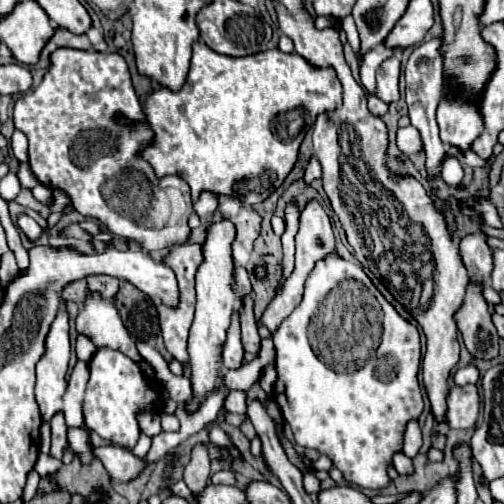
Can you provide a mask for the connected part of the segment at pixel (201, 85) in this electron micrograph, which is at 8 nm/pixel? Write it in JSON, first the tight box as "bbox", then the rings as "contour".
{"bbox":[138,42,342,206],"contour":[[[194,42],[192,48],[192,64],[184,86],[176,92],[166,86],[156,86],[142,100],[142,112],[154,136],[138,156],[154,168],[158,178],[176,174],[186,180],[192,188],[194,202],[202,192],[212,192],[216,196],[234,196],[246,206],[258,204],[266,200],[292,170],[300,142],[314,124],[314,118],[324,110],[340,106],[342,86],[334,70],[314,70],[302,56],[284,54],[276,48],[242,58],[218,54],[202,42]]]}

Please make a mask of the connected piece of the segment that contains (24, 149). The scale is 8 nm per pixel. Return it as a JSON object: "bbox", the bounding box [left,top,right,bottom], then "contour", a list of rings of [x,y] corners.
{"bbox":[10,130,29,162],"contour":[[[15,130],[11,137],[10,148],[13,155],[19,162],[26,162],[26,160],[29,159],[28,140],[26,136],[19,130]]]}

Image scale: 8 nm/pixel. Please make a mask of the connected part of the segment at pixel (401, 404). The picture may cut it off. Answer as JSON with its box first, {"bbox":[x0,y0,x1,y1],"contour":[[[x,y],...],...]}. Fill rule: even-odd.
{"bbox":[272,256,422,488],"contour":[[[328,256],[318,260],[314,270],[310,272],[306,280],[306,290],[304,290],[304,300],[300,306],[294,308],[294,312],[280,324],[280,328],[272,334],[274,346],[276,346],[276,384],[274,384],[274,400],[282,410],[284,420],[290,424],[294,440],[304,446],[304,448],[316,448],[318,452],[326,454],[332,458],[334,466],[344,474],[344,478],[352,484],[358,484],[360,488],[384,488],[388,486],[390,478],[386,472],[386,466],[392,460],[392,454],[402,448],[402,438],[404,438],[404,426],[410,418],[418,418],[422,412],[422,392],[418,384],[418,368],[420,368],[420,336],[414,324],[404,320],[396,308],[382,296],[382,292],[372,284],[372,280],[366,276],[362,266],[352,264],[342,260],[340,256]]]}

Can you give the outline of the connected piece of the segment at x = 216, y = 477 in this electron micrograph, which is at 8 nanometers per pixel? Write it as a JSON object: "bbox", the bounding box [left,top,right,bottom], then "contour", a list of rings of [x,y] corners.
{"bbox":[211,470,235,485],"contour":[[[221,470],[211,476],[214,485],[234,485],[235,477],[229,470]]]}

